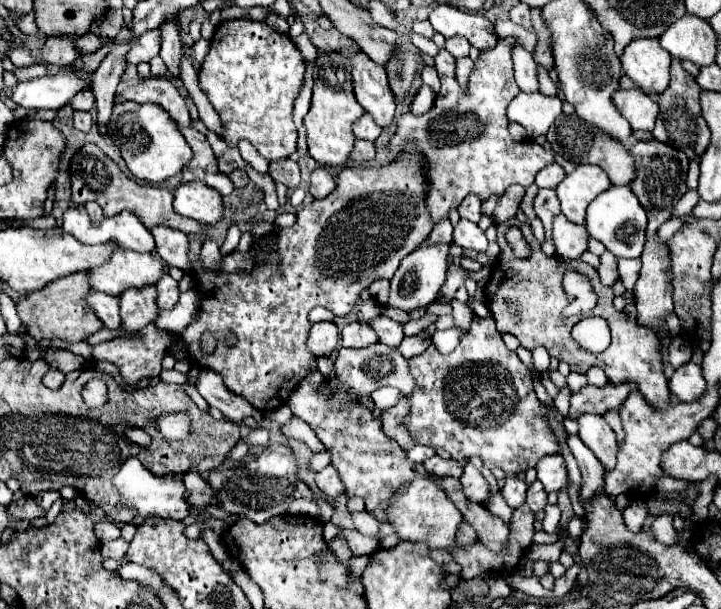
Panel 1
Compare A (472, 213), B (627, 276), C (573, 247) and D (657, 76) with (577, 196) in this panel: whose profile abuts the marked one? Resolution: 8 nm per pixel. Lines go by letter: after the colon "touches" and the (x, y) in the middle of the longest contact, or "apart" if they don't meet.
A: apart
B: apart
C: touches (570, 220)
D: apart

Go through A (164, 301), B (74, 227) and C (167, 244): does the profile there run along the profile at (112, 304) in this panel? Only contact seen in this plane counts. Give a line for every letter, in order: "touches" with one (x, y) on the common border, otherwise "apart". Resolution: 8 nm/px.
A: apart
B: apart
C: apart

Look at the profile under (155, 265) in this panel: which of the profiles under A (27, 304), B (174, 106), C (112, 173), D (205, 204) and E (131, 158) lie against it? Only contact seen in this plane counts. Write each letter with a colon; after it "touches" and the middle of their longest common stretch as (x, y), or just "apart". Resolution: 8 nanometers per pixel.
A: touches (87, 280)
B: apart
C: apart
D: apart
E: apart

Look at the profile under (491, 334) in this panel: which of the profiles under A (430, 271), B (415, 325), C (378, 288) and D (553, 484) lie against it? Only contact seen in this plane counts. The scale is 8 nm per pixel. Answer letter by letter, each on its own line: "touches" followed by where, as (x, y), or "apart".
A: apart
B: apart
C: apart
D: touches (544, 456)

